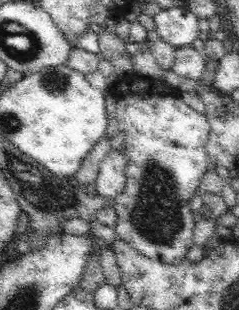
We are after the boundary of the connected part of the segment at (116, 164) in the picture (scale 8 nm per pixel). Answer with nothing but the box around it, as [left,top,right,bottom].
[95,149,127,199]

